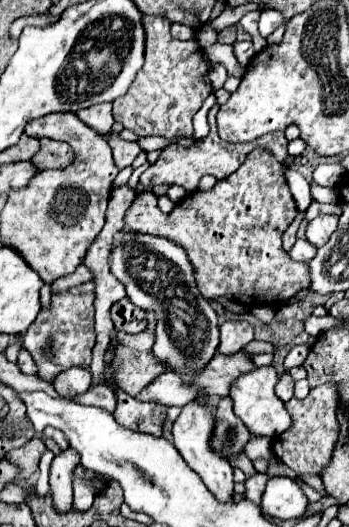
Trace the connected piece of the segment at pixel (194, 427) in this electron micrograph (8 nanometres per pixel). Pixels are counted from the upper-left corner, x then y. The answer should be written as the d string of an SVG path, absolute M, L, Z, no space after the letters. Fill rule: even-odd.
M188 402L182 408L182 414L178 416L178 420L174 422L172 434L174 434L174 446L178 448L178 452L182 454L182 458L188 462L188 466L202 476L202 480L210 488L210 492L218 500L228 500L230 494L232 494L232 486L234 486L232 466L228 464L228 460L224 460L210 446L210 440L214 436L214 418L210 416L210 408L202 408L196 402Z

